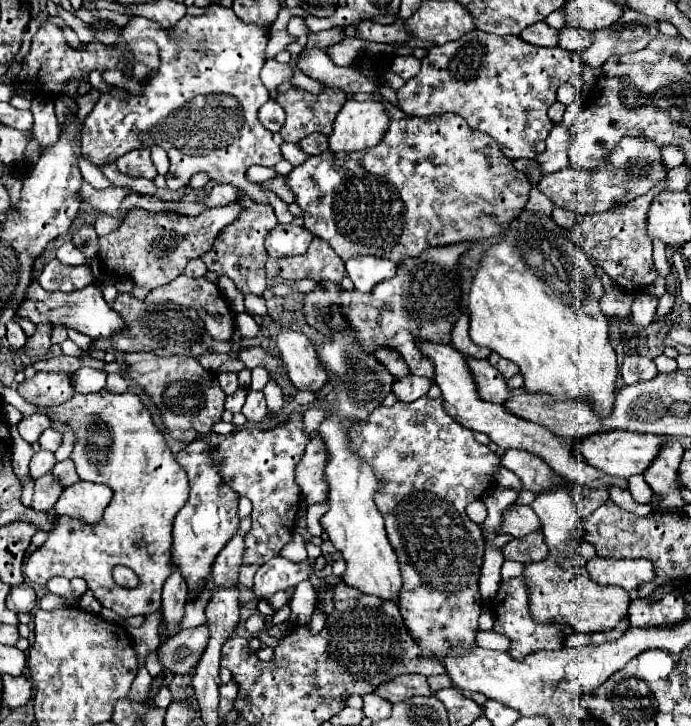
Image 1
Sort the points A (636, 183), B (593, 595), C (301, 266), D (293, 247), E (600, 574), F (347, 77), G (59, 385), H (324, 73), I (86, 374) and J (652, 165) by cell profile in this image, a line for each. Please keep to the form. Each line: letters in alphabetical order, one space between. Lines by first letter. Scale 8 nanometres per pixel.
A J
B
C
D
E
F H
G
I

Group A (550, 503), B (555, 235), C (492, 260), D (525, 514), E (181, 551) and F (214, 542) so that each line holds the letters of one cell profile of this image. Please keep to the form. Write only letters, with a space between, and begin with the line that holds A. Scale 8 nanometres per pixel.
A
B C
D
E F

